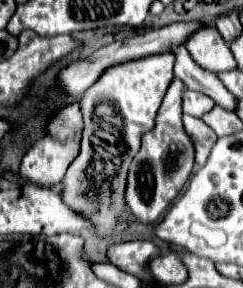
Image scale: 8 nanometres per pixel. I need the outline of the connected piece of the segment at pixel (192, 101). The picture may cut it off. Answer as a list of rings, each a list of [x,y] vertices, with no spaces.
[[[192,90],[184,92],[184,100],[182,100],[184,114],[190,114],[194,118],[202,118],[204,112],[210,112],[214,106],[216,106],[216,102],[200,92],[192,92]]]

